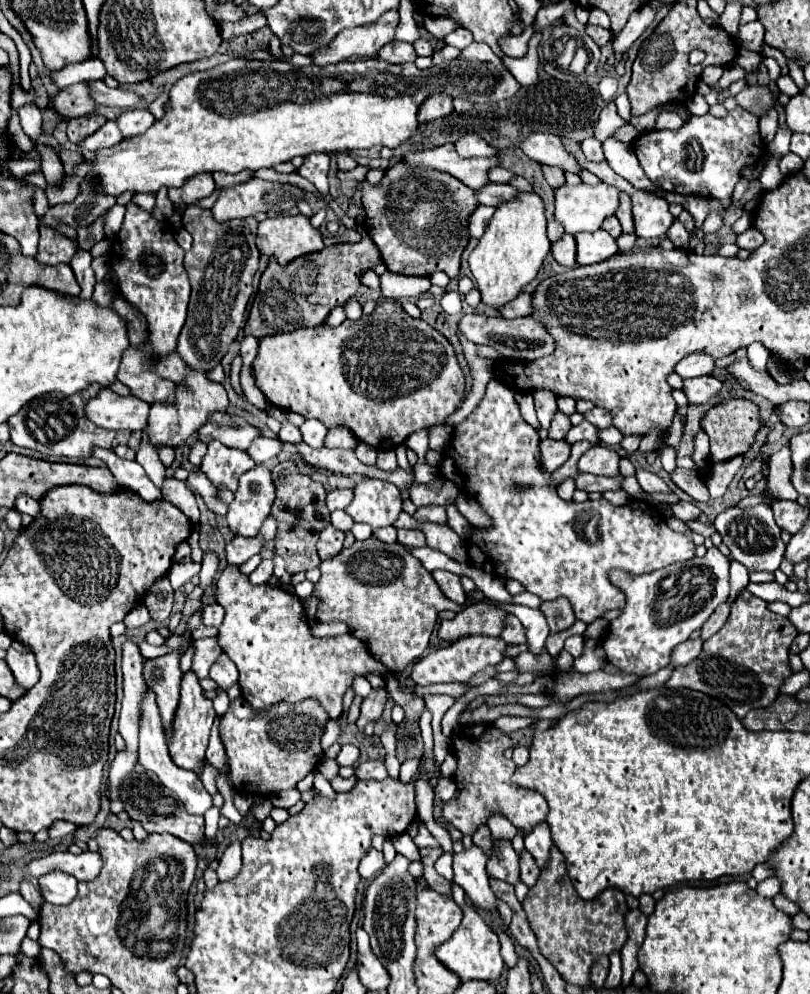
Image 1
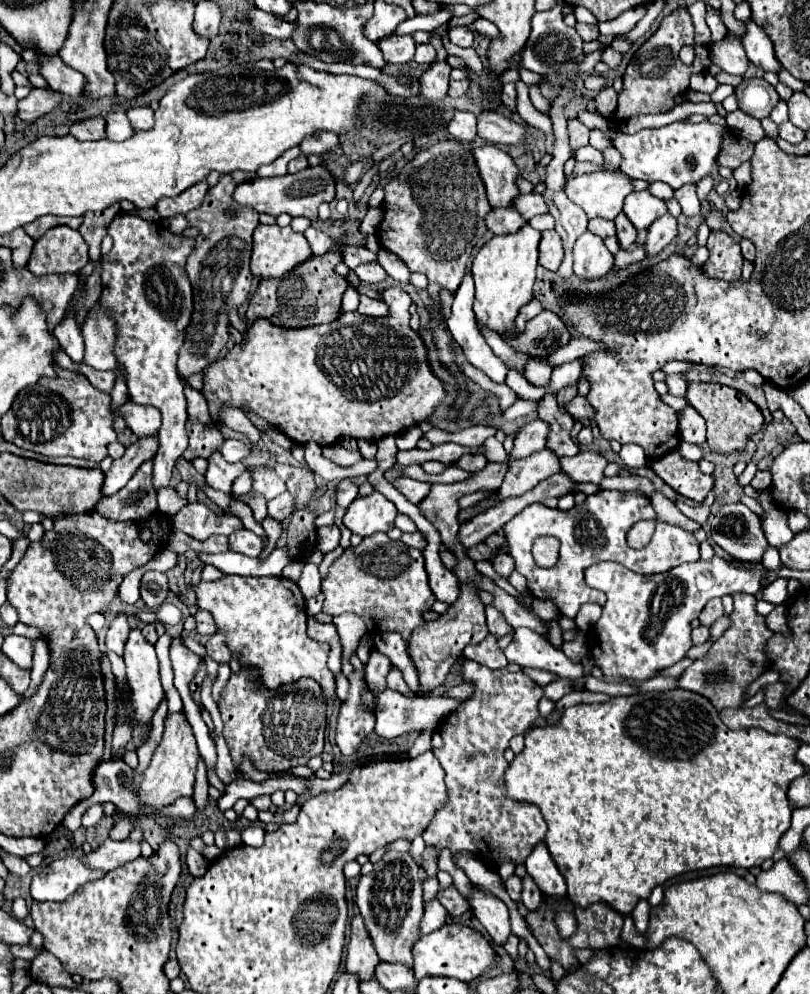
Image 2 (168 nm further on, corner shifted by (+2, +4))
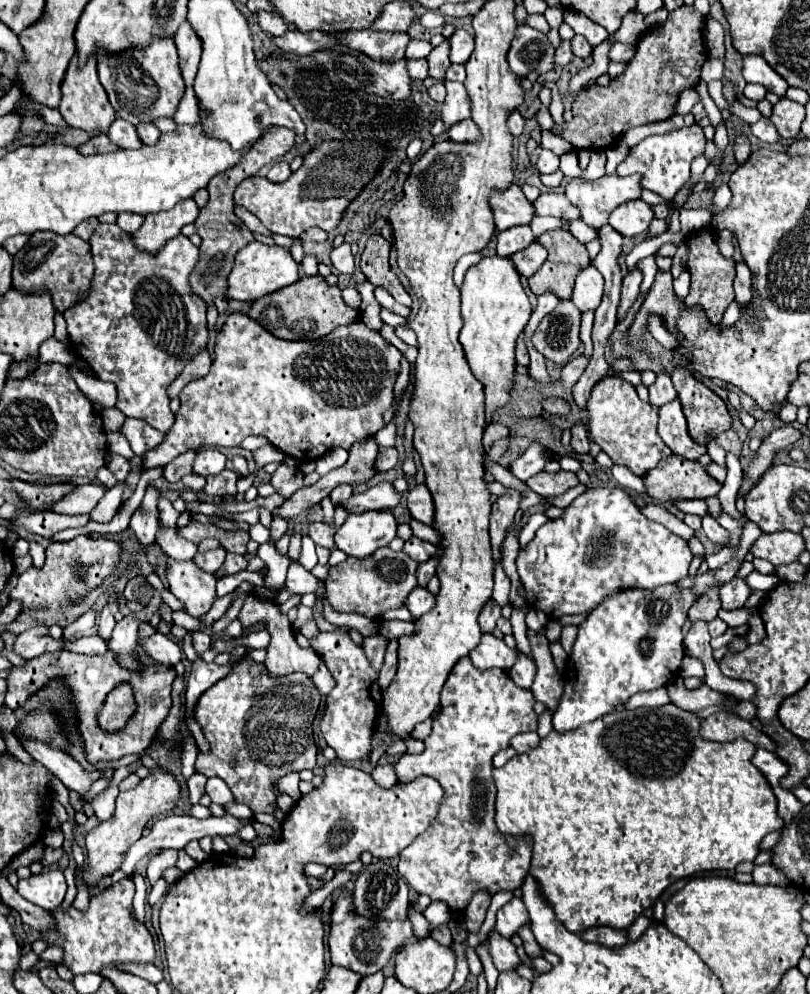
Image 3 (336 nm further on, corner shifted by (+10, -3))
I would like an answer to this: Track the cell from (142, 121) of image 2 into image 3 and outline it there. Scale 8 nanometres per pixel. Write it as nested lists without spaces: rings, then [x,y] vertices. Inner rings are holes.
[[[138,124],[136,126],[136,132],[138,132],[138,136],[140,136],[140,140],[144,142],[144,144],[156,144],[158,142],[158,136],[160,136],[160,130],[154,126],[154,124]]]

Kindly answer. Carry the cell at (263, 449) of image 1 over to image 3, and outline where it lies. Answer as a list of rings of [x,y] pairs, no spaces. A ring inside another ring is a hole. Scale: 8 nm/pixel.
[[[216,448],[200,450],[194,460],[194,474],[210,476],[210,474],[220,474],[224,468],[226,468],[226,456]]]

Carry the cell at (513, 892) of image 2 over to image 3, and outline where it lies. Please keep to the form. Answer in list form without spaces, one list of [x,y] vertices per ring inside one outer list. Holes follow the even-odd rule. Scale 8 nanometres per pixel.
[[[512,898],[508,904],[504,904],[498,910],[498,918],[496,918],[496,930],[504,936],[510,938],[512,934],[516,934],[516,930],[520,926],[528,924],[528,912],[526,906],[520,898]]]

